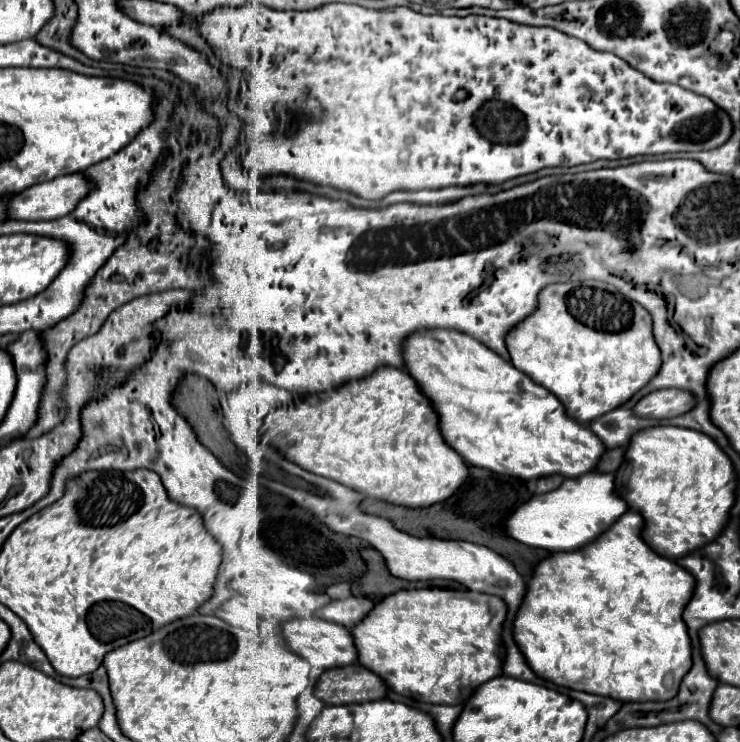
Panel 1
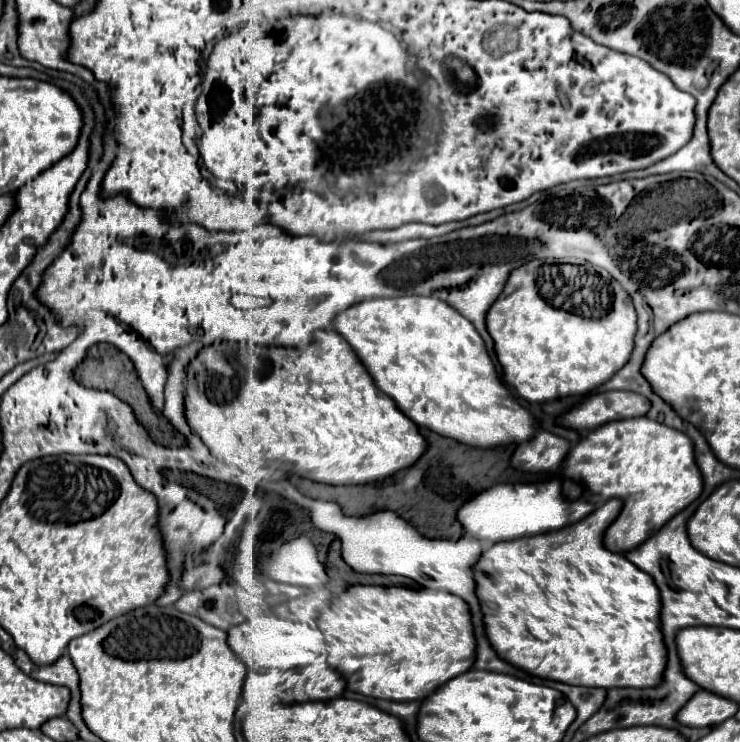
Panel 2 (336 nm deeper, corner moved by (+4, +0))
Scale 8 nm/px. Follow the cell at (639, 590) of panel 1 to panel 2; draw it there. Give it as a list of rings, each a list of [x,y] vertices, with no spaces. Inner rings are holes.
[[[610,499],[604,505],[600,505],[594,513],[590,513],[584,521],[578,521],[576,525],[570,525],[568,529],[562,529],[560,533],[546,533],[540,537],[528,537],[528,539],[516,539],[516,541],[502,541],[492,545],[488,551],[484,551],[474,565],[474,577],[476,577],[476,593],[482,605],[484,613],[484,625],[486,625],[486,635],[510,665],[524,669],[532,673],[534,677],[550,679],[550,681],[560,681],[568,685],[584,685],[584,687],[602,687],[602,689],[612,689],[612,687],[656,687],[664,679],[664,667],[668,663],[668,653],[664,645],[664,635],[660,631],[660,591],[656,589],[656,583],[648,573],[638,569],[634,563],[624,559],[624,555],[616,555],[608,549],[604,549],[604,531],[610,527],[610,523],[620,515],[622,501],[620,499]]]

